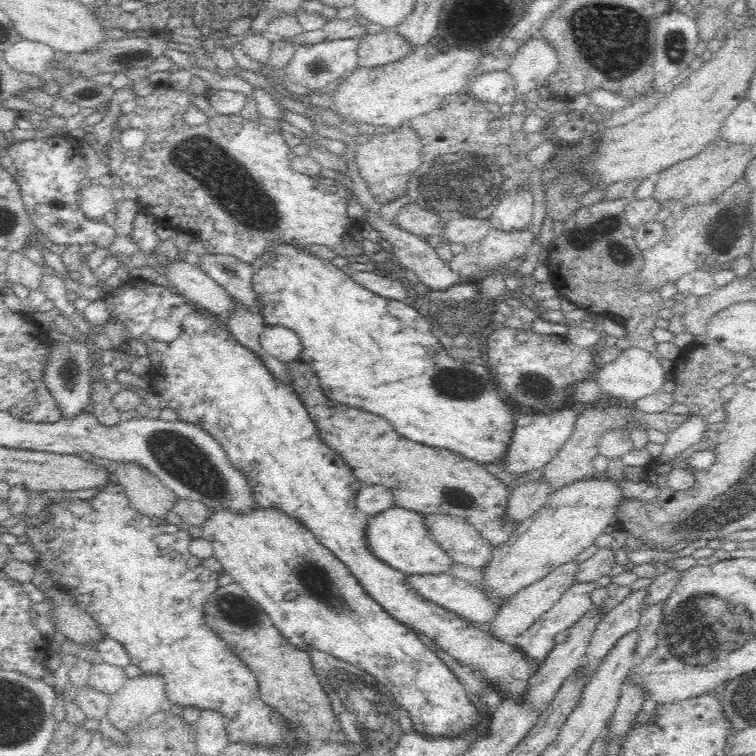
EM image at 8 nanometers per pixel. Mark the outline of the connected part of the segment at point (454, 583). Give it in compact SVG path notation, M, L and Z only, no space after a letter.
M449 572L438 575L406 575L410 589L425 600L471 622L490 622L497 606L480 591L478 585L453 577Z

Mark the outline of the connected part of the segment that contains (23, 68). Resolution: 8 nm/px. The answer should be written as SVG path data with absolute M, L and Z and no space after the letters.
M20 40L3 53L4 60L13 69L22 73L46 75L47 66L53 59L55 51L42 42Z

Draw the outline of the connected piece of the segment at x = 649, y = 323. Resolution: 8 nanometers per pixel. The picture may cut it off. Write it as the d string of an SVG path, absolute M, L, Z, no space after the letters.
M627 199L609 201L596 201L587 207L580 207L576 214L572 214L563 222L563 231L555 236L547 250L547 261L550 269L549 281L558 290L560 296L567 297L578 309L585 309L590 315L601 315L624 326L626 338L620 338L616 342L618 351L626 348L642 348L650 352L655 358L659 358L660 365L669 378L674 371L676 362L661 358L657 352L657 343L653 338L653 330L656 329L656 320L660 319L659 313L667 302L659 295L658 289L640 291L638 289L638 274L642 270L643 254L636 247L634 240L635 229L626 222L625 210Z

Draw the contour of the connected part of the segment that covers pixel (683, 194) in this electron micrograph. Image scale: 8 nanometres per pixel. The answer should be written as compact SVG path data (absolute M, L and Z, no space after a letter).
M718 138L708 148L704 148L698 156L694 156L690 160L684 160L684 162L678 162L678 164L662 170L658 174L654 199L660 204L660 202L666 202L670 198L676 198L684 204L684 208L692 206L692 204L716 200L716 196L720 196L720 192L724 192L724 188L732 186L744 174L750 160L752 160L750 146L730 144L722 138Z

